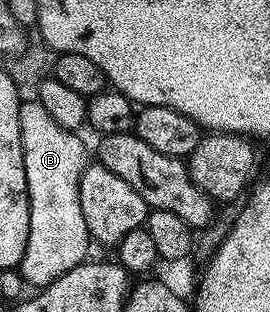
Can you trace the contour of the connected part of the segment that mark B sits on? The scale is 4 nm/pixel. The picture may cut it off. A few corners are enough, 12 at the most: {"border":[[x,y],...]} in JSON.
{"border":[[20,100],[29,243],[46,287],[88,260],[80,134]]}

